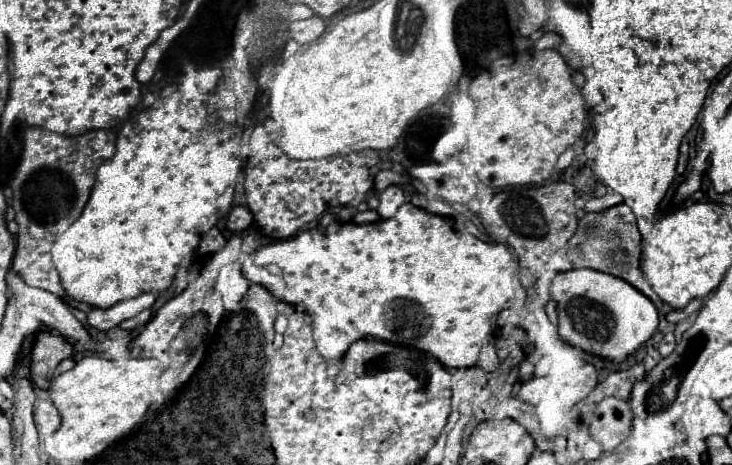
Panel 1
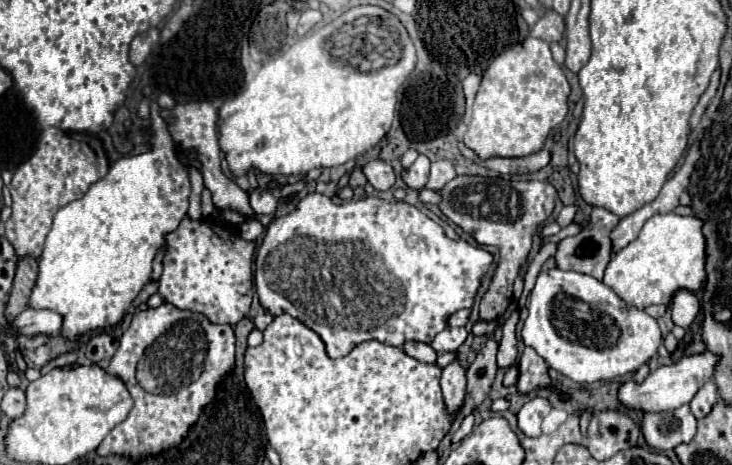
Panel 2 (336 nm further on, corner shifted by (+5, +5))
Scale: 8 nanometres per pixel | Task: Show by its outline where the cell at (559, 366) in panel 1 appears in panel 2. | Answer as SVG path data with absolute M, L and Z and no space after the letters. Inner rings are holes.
M535 397L531 401L527 401L521 411L517 413L517 427L527 435L527 437L539 437L541 435L541 421L543 417L551 411L551 405L541 399Z

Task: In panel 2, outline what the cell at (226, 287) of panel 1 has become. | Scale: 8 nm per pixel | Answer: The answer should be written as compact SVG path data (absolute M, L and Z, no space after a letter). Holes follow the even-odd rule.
M183 217L179 227L165 235L165 257L163 257L163 273L159 279L157 293L165 303L171 303L179 309L195 311L205 315L211 323L227 323L235 327L245 315L249 315L249 307L253 301L253 253L255 241L245 241L237 235L233 227L225 227L223 223L205 223L209 219L191 219Z

